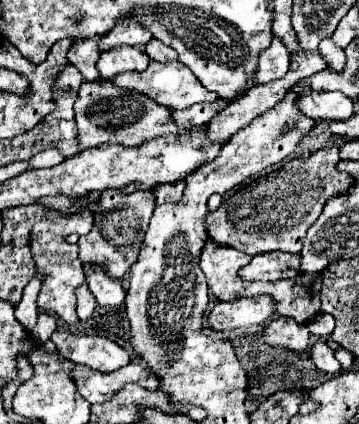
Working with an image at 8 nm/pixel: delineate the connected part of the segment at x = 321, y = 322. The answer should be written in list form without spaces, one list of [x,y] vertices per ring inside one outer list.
[[[321,314],[313,321],[307,323],[310,333],[325,335],[326,332],[332,332],[335,328],[335,319],[330,314]]]

